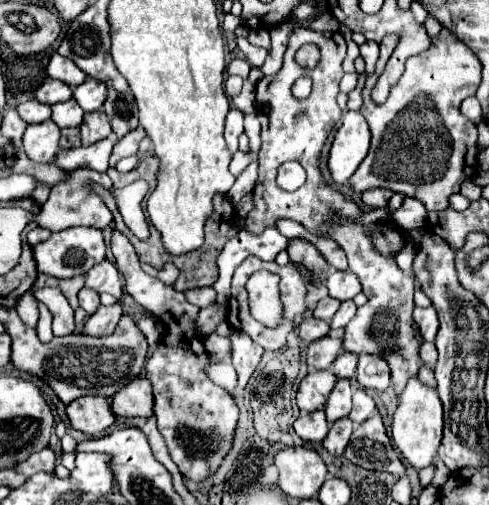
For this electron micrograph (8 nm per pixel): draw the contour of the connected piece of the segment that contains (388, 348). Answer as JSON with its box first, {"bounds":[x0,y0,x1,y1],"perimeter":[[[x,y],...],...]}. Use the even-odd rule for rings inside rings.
{"bounds":[328,208,424,394],"perimeter":[[[386,208],[372,210],[358,218],[338,216],[334,220],[338,224],[334,224],[334,228],[330,228],[328,234],[332,240],[336,240],[344,248],[344,252],[348,256],[350,272],[354,272],[360,278],[362,292],[368,296],[368,302],[362,308],[358,308],[352,322],[344,328],[344,348],[348,352],[356,352],[356,354],[364,352],[364,354],[382,356],[392,368],[392,386],[394,386],[396,394],[400,394],[402,388],[406,386],[408,378],[416,376],[418,368],[424,364],[418,356],[422,336],[418,332],[418,324],[412,318],[414,280],[408,278],[398,268],[398,264],[392,256],[380,254],[374,246],[374,238],[366,232],[372,222],[382,220],[384,216],[386,216]]]}

